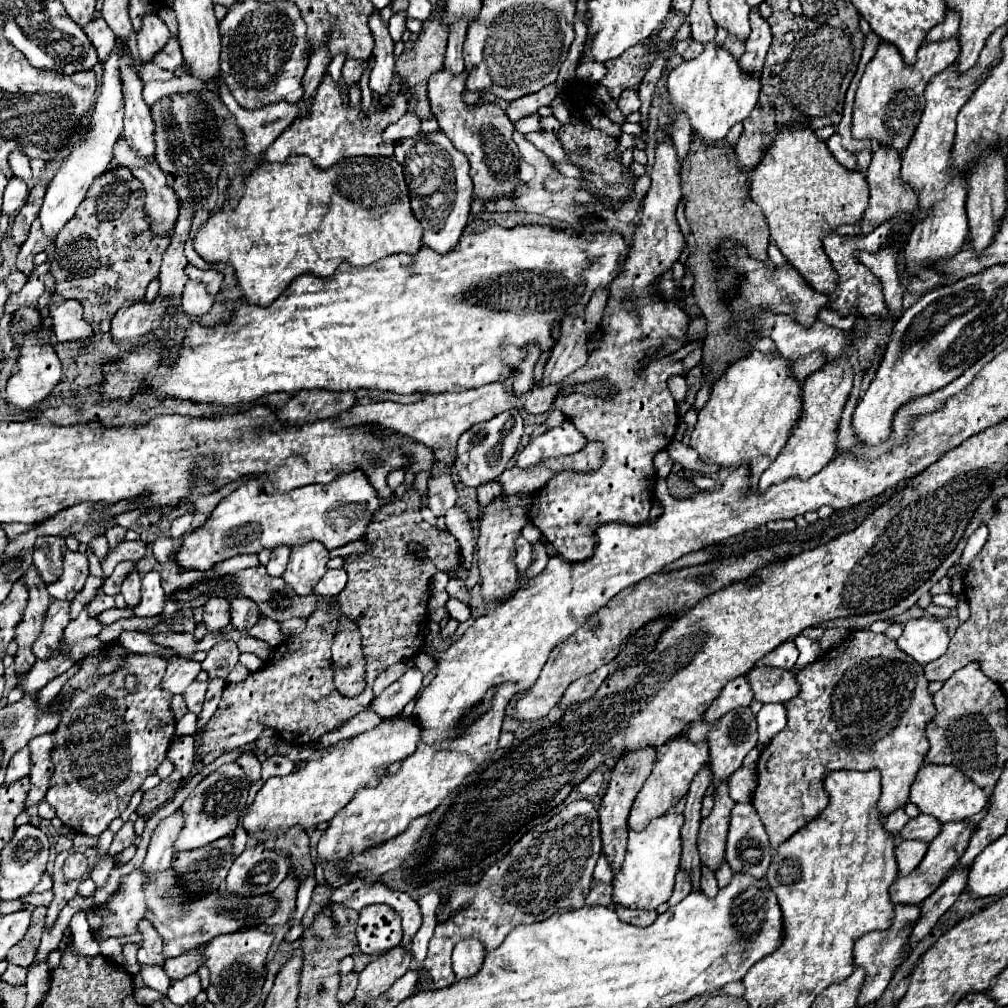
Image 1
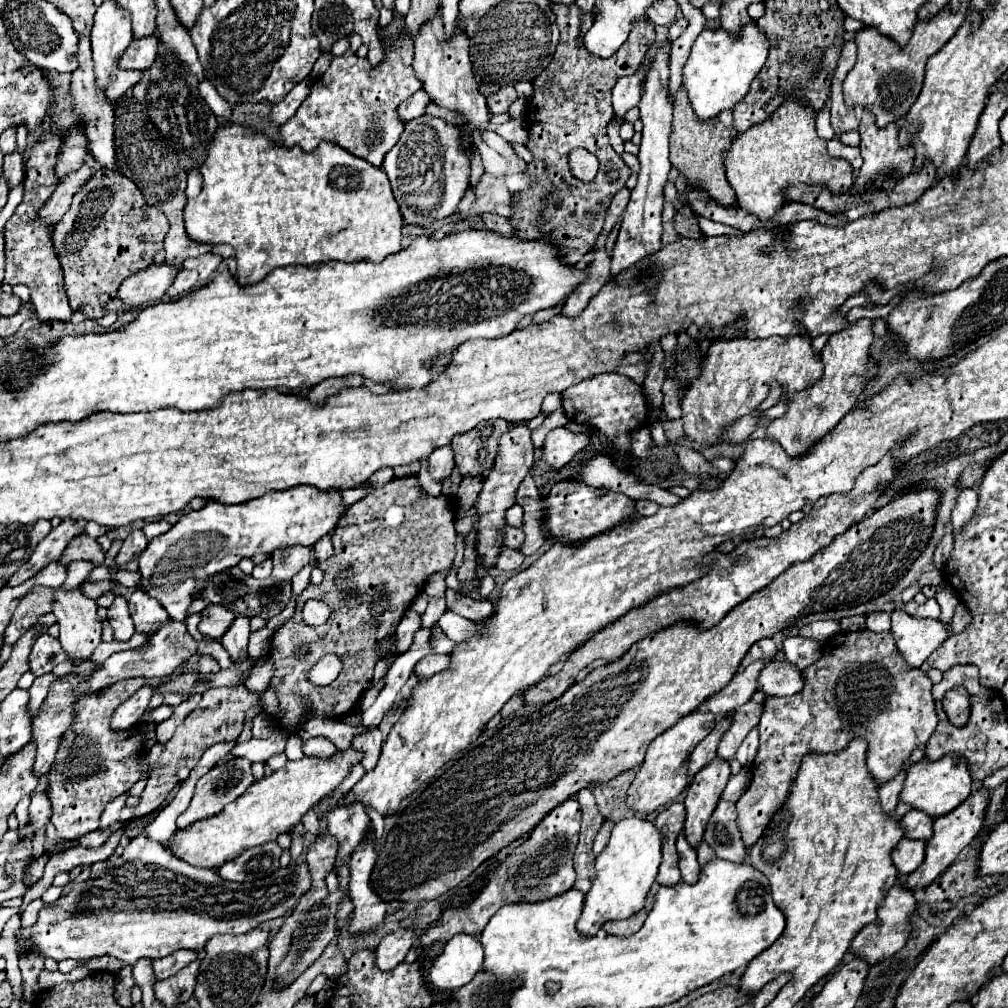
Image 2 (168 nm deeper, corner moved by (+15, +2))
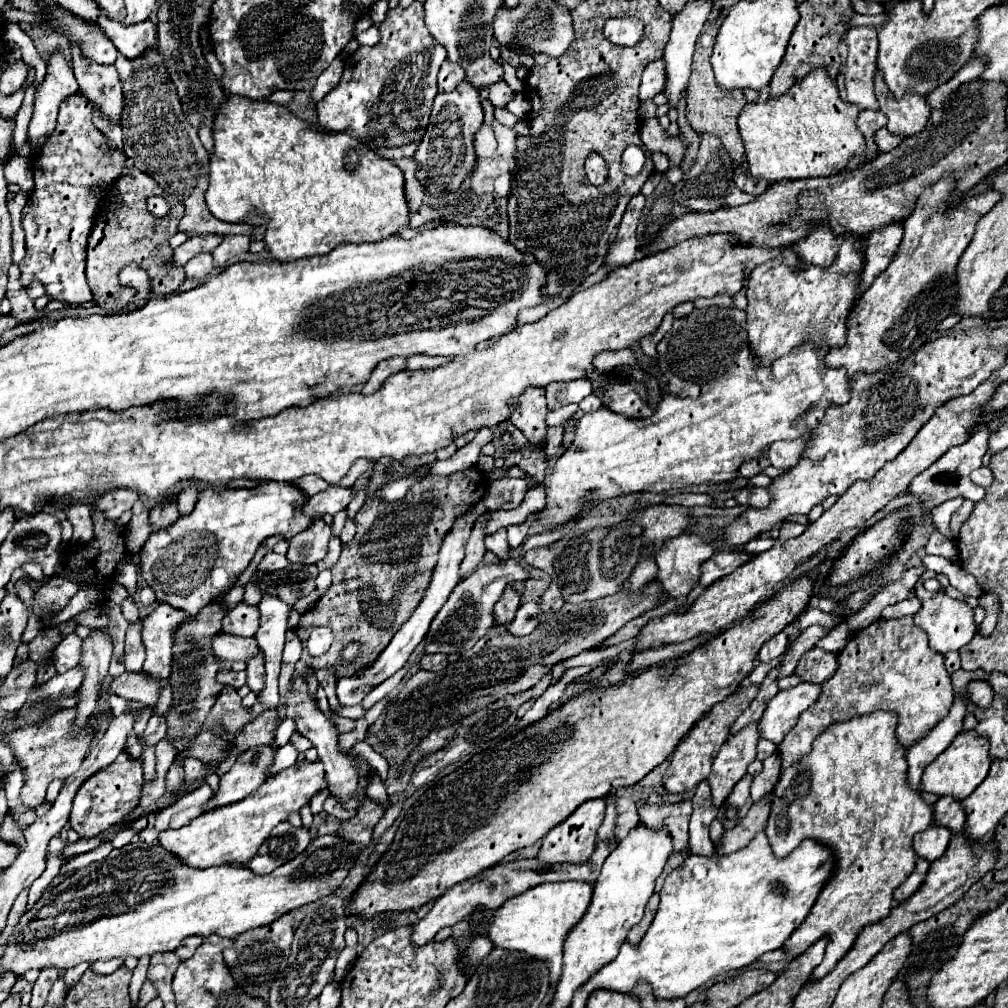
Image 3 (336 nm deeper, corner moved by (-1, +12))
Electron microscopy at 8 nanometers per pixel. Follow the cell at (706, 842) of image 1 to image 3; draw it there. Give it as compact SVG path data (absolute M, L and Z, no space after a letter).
M754 722L748 724L748 728L742 728L740 732L732 734L720 748L712 764L712 774L708 778L716 806L726 800L736 782L746 774L748 764L756 760L756 746L760 738L762 736L758 722Z

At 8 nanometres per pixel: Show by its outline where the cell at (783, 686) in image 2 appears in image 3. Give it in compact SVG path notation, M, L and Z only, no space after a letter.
M812 648L806 652L796 668L796 676L800 676L804 682L822 684L824 680L832 678L838 670L838 654L826 652L820 648Z

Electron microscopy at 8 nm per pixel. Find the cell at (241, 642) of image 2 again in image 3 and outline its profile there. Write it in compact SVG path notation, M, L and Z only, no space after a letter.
M258 654L256 658L252 658L248 662L248 668L246 668L246 674L248 674L248 688L252 692L262 692L264 690L264 678L266 678L266 672L264 672L264 656Z

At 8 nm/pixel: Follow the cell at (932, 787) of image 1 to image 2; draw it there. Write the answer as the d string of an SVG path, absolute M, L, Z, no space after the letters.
M952 754L940 760L932 760L932 762L920 760L912 764L906 772L904 788L900 792L900 802L908 804L910 808L926 812L932 818L938 818L958 808L970 796L970 792L972 792L972 778L966 768L966 762L960 762L960 758Z

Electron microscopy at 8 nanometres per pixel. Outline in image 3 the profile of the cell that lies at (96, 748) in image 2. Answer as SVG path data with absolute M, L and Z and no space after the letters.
M122 752L116 758L116 762L110 764L110 768L106 768L104 772L98 772L96 776L92 776L92 780L84 782L84 788L80 788L72 806L70 826L80 834L80 838L98 836L100 832L120 822L128 812L132 812L138 806L142 784L144 784L142 762L132 760L126 752Z

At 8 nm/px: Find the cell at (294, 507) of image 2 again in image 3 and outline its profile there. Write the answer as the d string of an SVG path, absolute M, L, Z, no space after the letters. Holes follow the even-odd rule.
M264 482L252 490L206 488L200 492L196 508L188 516L180 516L172 526L150 534L140 548L140 572L156 592L158 602L192 616L208 600L218 598L236 584L260 542L270 536L284 536L288 540L306 530L310 520L302 514L304 504L306 496L286 482ZM218 568L222 568L222 580L216 578Z

